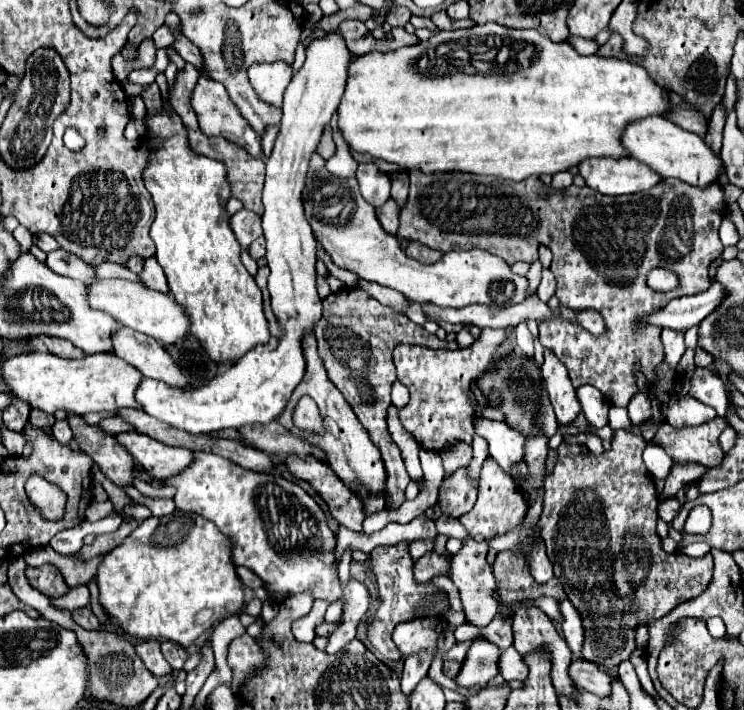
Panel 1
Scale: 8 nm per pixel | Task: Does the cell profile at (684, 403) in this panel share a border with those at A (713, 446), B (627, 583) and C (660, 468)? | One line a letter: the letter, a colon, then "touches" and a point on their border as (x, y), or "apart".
A: touches (688, 425)
B: touches (666, 405)
C: apart

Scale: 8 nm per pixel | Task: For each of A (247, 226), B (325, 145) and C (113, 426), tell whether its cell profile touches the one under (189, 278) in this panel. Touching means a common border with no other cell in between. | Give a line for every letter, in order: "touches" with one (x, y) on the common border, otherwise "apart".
A: touches (233, 233)
B: apart
C: apart

